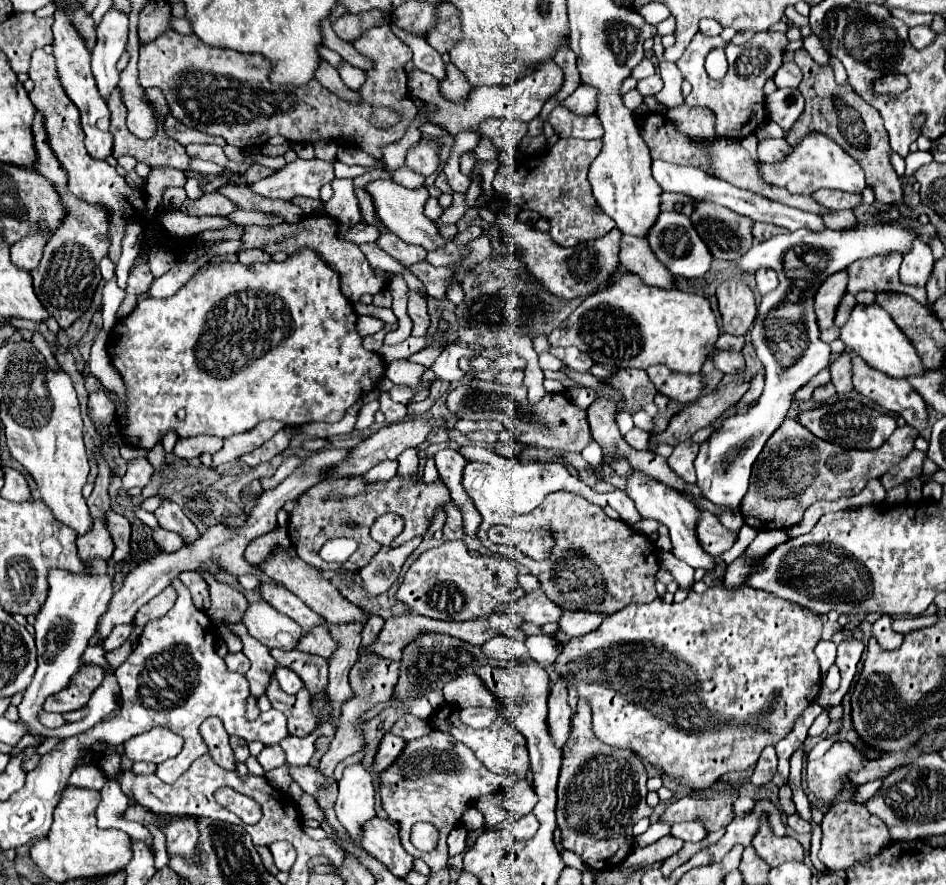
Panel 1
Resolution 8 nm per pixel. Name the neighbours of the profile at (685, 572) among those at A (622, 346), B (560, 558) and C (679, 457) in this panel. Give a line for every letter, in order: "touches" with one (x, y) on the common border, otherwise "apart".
A: apart
B: touches (658, 558)
C: apart

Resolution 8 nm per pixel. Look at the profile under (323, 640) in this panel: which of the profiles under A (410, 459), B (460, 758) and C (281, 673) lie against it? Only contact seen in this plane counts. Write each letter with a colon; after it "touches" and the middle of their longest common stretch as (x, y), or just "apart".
A: apart
B: apart
C: apart

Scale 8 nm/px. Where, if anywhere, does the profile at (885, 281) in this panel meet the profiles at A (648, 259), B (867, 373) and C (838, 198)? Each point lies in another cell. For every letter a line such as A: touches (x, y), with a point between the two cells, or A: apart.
A: apart
B: apart
C: apart

